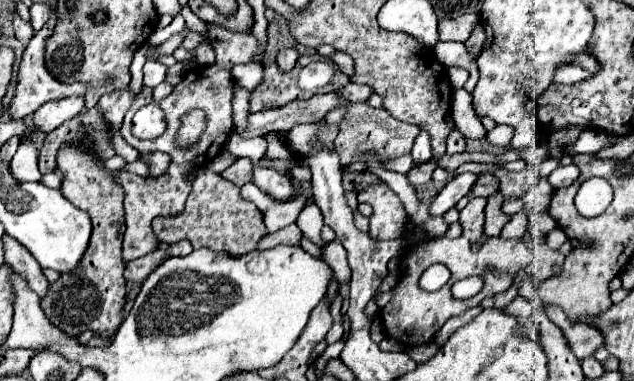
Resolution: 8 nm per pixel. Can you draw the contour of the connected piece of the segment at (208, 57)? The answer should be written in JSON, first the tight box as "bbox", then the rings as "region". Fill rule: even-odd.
{"bbox":[194,41,216,66],"region":[[[206,41],[196,48],[194,56],[200,66],[211,66],[216,62],[215,51]]]}

